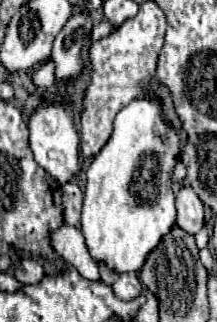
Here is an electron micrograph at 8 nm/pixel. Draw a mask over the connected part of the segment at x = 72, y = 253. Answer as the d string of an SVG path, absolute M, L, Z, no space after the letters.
M64 224L60 230L56 230L52 234L52 246L68 264L72 264L78 270L78 274L82 278L86 278L90 282L100 280L98 266L96 266L96 262L92 262L88 250L84 246L84 236L78 228Z

